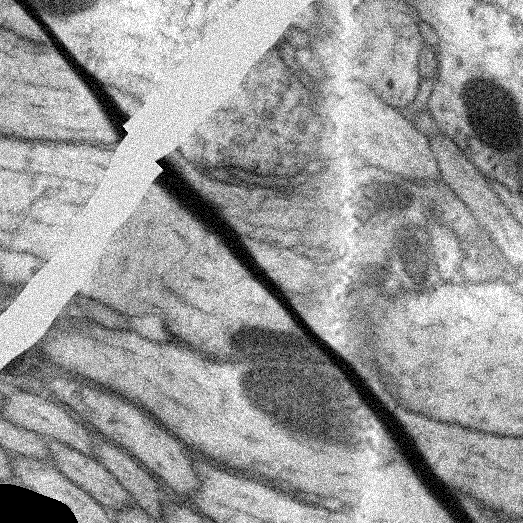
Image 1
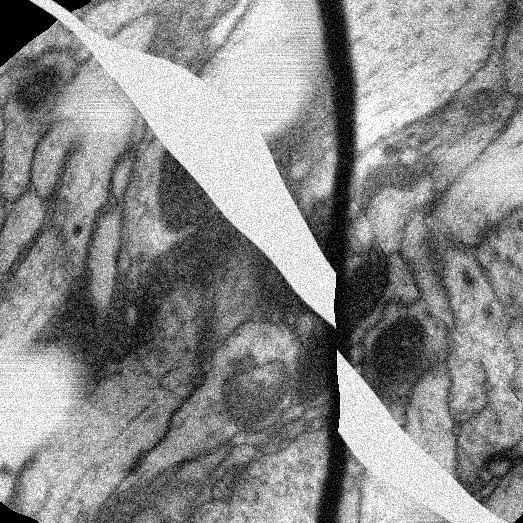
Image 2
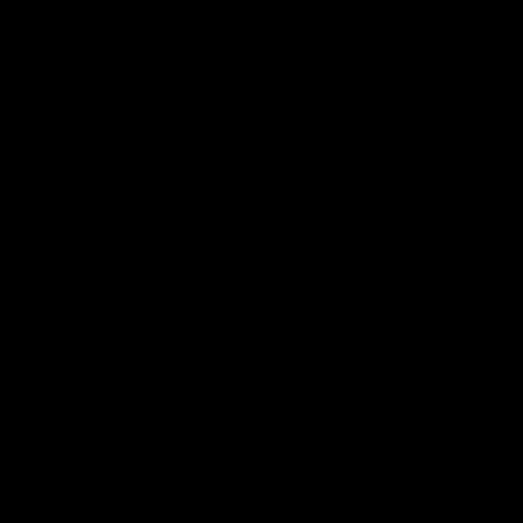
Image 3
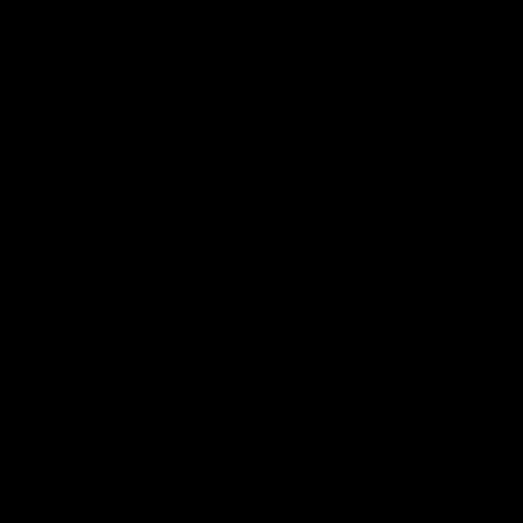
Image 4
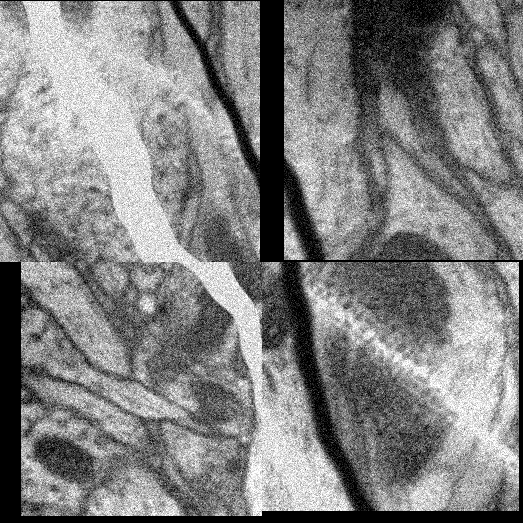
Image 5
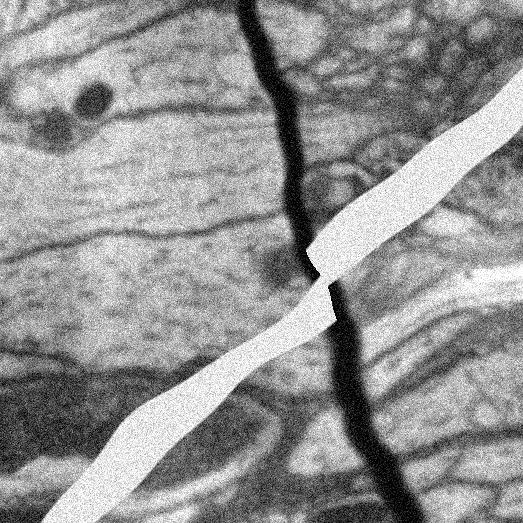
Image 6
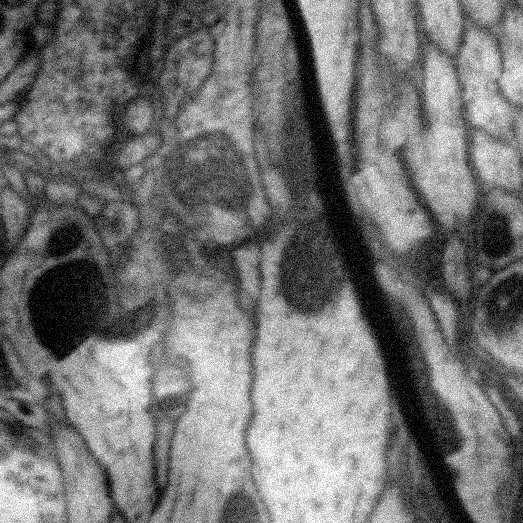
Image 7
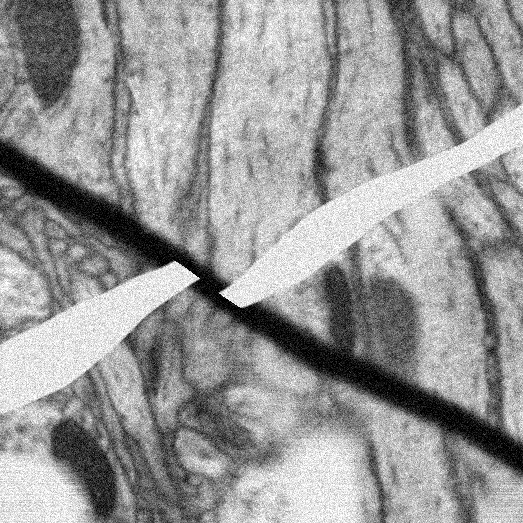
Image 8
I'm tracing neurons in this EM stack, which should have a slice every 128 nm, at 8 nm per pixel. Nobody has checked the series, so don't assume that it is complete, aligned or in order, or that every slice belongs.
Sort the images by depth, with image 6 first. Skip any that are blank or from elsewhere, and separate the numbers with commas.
6, 7, 2, 5, 1, 8

